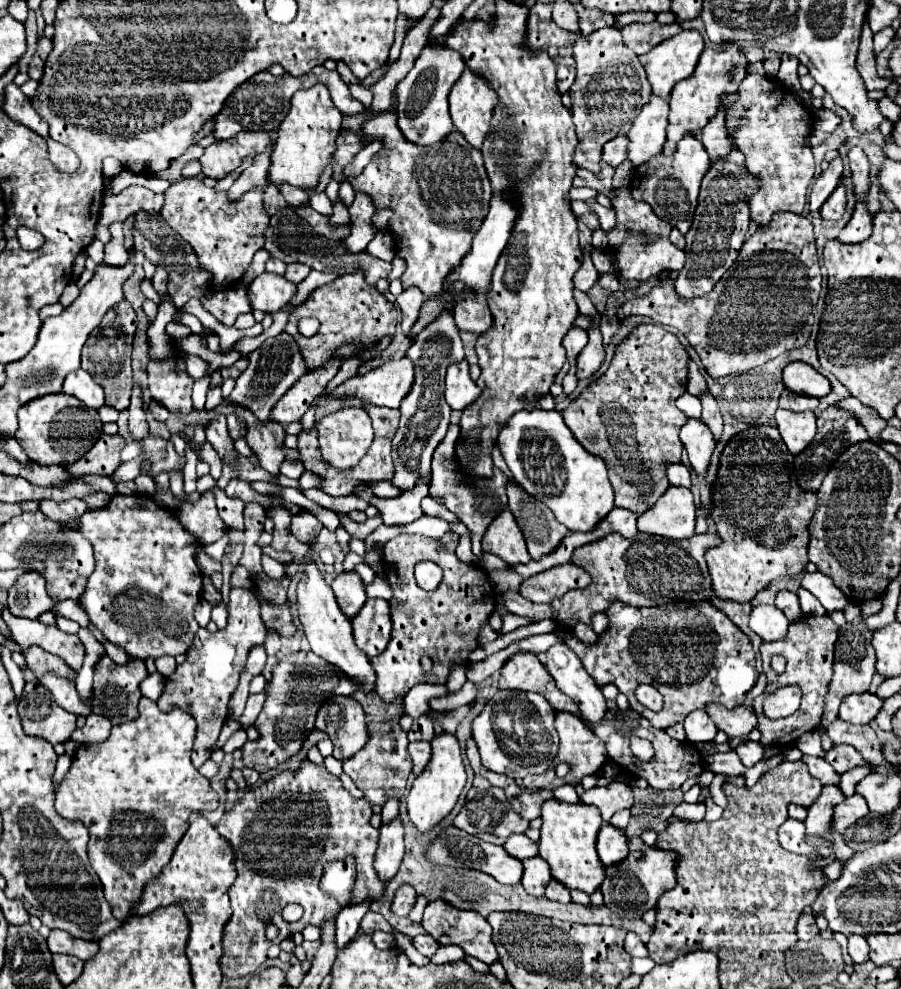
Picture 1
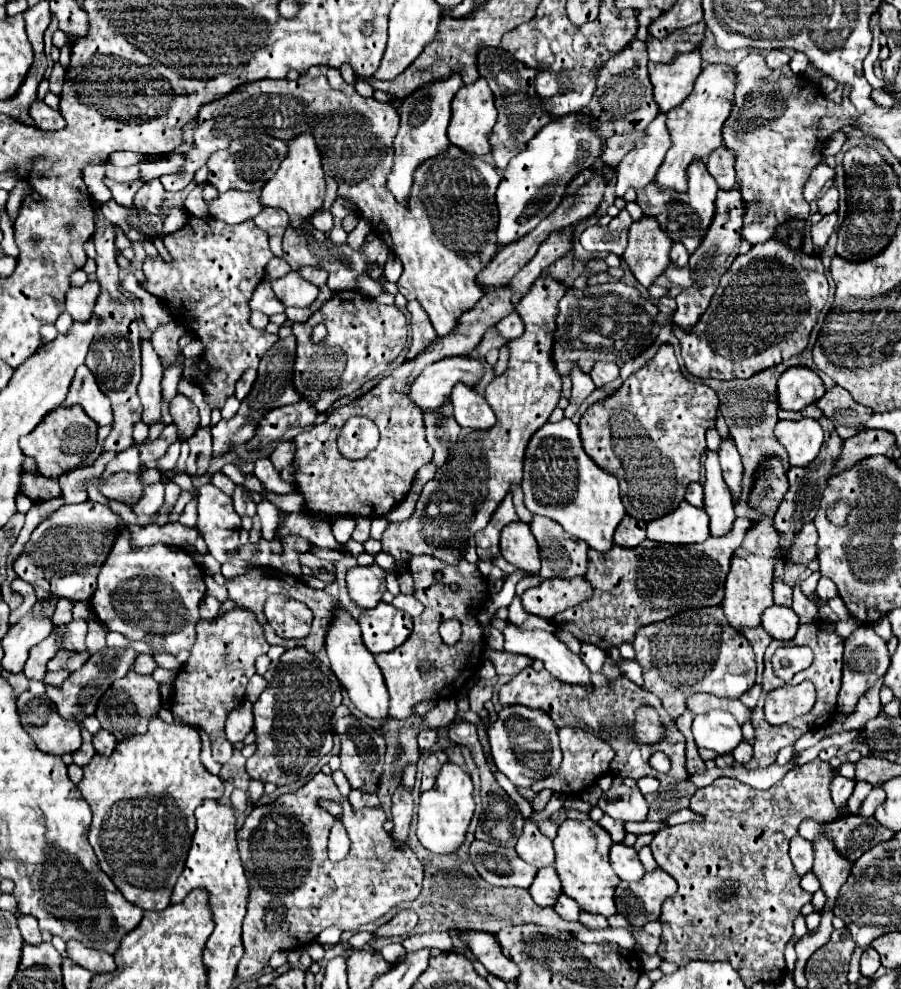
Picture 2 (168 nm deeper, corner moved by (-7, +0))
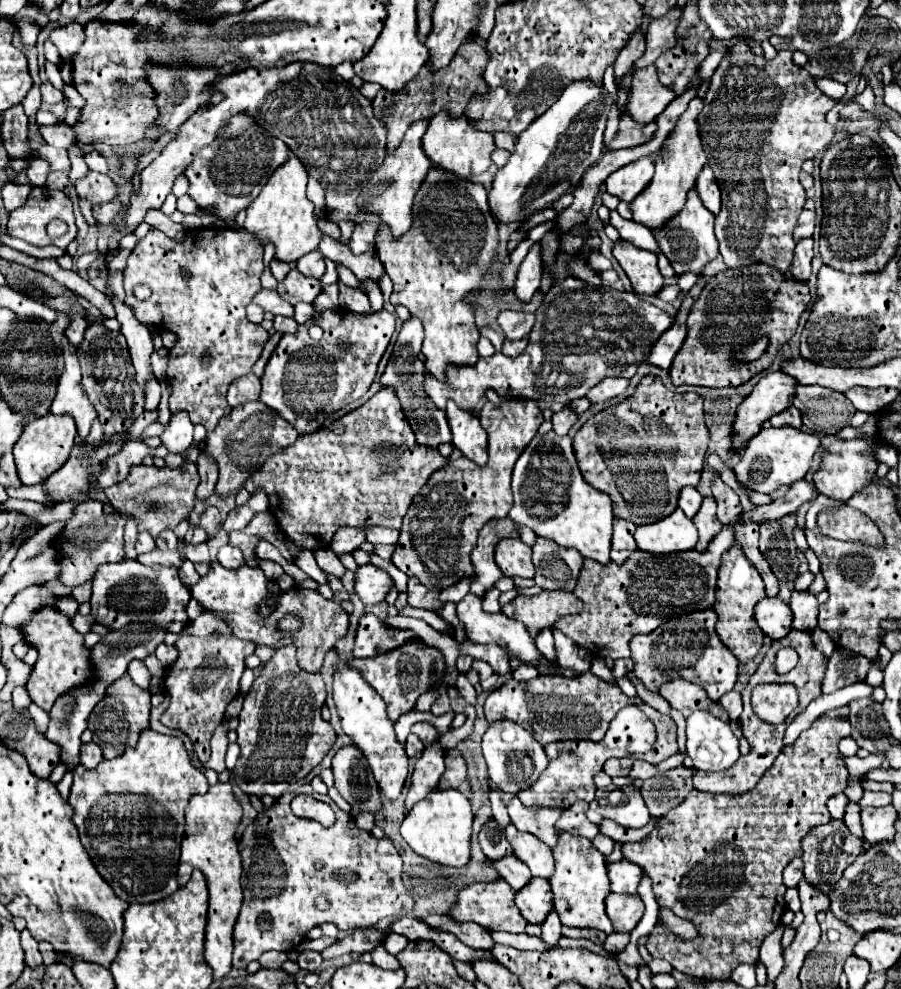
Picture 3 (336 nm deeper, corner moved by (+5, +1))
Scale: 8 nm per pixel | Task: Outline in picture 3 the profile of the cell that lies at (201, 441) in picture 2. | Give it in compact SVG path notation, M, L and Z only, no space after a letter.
M192 461L180 465L178 469L134 465L124 481L108 487L108 499L116 511L136 515L140 531L150 531L152 537L158 537L160 531L174 529L182 519L188 519L194 507L194 491L198 481L198 465Z

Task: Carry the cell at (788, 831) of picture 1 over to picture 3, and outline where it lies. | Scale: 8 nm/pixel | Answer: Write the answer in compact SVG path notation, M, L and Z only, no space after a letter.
M794 857L790 861L790 865L784 869L784 885L786 887L796 887L800 879L802 879L802 859Z

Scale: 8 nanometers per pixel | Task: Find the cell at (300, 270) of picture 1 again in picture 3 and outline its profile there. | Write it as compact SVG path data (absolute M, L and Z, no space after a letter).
M312 251L312 253L304 255L304 257L296 263L296 267L298 267L300 273L304 273L306 277L310 275L310 277L314 277L314 279L320 279L320 277L324 275L324 271L326 271L324 257L320 255L320 251Z

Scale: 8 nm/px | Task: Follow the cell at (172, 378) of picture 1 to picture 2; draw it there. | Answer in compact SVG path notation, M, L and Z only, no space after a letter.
M178 394L172 400L170 414L172 414L172 424L178 428L180 442L186 442L190 436L194 436L200 424L200 416L198 416L198 408L186 396Z

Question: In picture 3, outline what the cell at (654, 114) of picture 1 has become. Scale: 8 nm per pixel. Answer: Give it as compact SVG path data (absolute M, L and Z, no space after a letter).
M640 157L640 161L632 161L632 165L616 169L604 185L610 195L620 197L622 201L632 201L650 183L652 173L654 173L654 159Z

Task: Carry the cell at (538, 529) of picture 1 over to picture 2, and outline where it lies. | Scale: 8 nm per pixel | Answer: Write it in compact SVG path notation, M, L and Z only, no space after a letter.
M534 516L534 520L530 522L530 530L540 546L540 578L576 578L586 574L586 542L580 542L578 538L566 534L562 526L556 526L556 522L552 522L550 518Z

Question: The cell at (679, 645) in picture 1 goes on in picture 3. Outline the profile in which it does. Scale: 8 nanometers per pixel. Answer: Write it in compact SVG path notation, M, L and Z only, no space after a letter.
M694 611L684 617L674 617L646 635L636 635L630 641L634 669L632 673L644 683L648 691L658 693L658 685L664 681L672 681L672 677L680 677L700 685L712 701L718 701L724 693L734 689L738 677L738 661L736 655L718 639L716 635L716 613Z

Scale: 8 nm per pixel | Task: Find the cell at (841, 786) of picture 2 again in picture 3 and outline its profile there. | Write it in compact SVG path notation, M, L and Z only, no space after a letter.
M838 793L838 795L828 799L828 811L830 811L832 819L842 819L844 817L846 803L848 803L848 797L844 793Z

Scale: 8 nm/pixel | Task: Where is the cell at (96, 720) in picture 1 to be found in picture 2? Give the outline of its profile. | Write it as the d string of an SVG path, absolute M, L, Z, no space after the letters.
M100 730L96 736L94 736L94 750L98 752L98 754L104 754L106 758L114 752L114 748L116 748L116 738L112 736L112 734L108 734L106 730Z

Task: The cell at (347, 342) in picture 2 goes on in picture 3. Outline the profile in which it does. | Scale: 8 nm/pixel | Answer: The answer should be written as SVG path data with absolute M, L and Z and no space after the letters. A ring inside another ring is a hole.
M346 309L322 311L320 319L310 319L304 325L298 325L296 333L282 335L264 371L260 401L278 411L298 429L298 433L316 431L330 413L346 407L368 391L374 381L378 363L394 335L394 325L396 319L386 309L380 309L372 315L360 315ZM312 323L318 323L324 329L324 337L318 343L314 343L308 335L308 327ZM336 339L346 339L350 343L344 351L344 357L336 345ZM316 347L324 347L324 357L304 355L304 351Z

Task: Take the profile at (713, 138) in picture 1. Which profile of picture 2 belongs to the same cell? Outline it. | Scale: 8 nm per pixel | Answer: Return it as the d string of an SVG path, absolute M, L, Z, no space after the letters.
M724 146L720 150L714 150L706 158L706 168L710 176L718 182L720 190L732 190L736 186L736 172L732 170L732 162L734 162L734 154Z

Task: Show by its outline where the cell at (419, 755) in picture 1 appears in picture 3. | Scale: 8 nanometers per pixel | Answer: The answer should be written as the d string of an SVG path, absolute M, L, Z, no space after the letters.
M434 743L422 751L414 767L406 797L406 809L424 799L432 789L436 789L442 773L444 773L444 749L438 743Z

